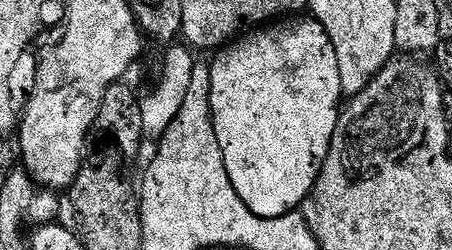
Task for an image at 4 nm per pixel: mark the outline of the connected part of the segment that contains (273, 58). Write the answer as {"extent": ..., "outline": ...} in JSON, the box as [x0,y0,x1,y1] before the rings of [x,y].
{"extent":[210,16,345,218],"outline":[[[299,16],[294,20],[279,20],[266,28],[256,29],[254,32],[244,33],[230,44],[222,47],[214,55],[215,62],[210,63],[213,89],[211,91],[211,119],[217,132],[217,140],[221,144],[221,152],[225,160],[225,172],[229,172],[229,180],[241,196],[245,208],[262,218],[280,218],[286,214],[298,211],[303,201],[309,196],[313,184],[323,167],[323,161],[333,140],[333,132],[339,123],[339,112],[345,95],[341,88],[341,72],[337,68],[337,52],[321,24],[310,16]]]}

